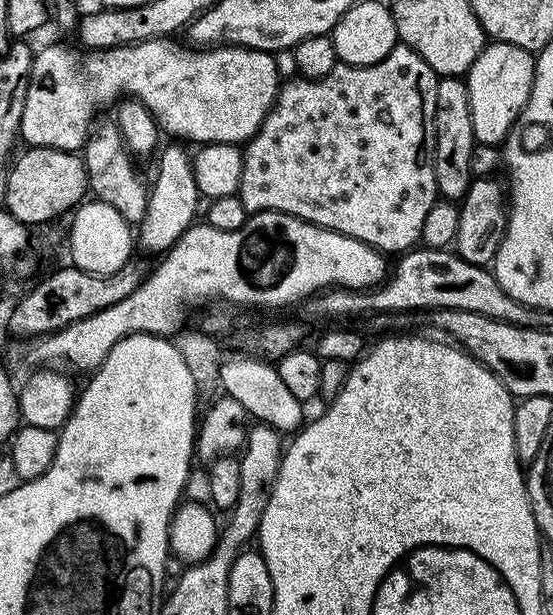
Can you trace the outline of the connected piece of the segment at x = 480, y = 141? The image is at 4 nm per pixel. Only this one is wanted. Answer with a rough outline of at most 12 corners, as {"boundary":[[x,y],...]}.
{"boundary":[[491,40],[465,75],[478,145],[501,146],[535,54]]}

